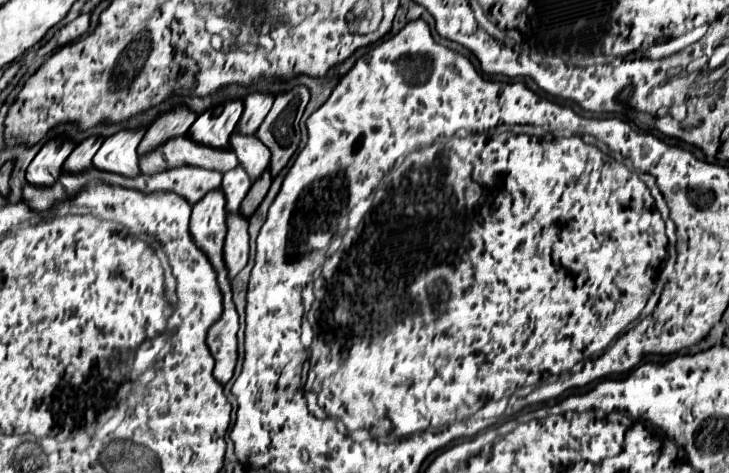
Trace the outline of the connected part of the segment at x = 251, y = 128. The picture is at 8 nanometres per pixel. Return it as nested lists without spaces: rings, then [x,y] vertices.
[[[250,94],[244,102],[244,114],[238,122],[238,132],[244,136],[254,136],[274,102],[272,94]]]

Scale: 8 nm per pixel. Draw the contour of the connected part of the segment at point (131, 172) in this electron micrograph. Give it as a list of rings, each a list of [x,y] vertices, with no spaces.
[[[120,130],[114,136],[106,138],[100,150],[96,152],[92,166],[104,172],[124,174],[134,178],[140,174],[138,168],[138,144],[144,136],[144,130]]]

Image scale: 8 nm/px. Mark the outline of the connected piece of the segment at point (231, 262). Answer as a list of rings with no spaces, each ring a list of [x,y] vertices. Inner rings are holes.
[[[228,214],[228,234],[224,242],[224,264],[232,280],[248,262],[248,220],[240,214]]]

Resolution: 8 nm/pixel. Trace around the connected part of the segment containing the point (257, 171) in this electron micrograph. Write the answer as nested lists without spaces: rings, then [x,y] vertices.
[[[232,134],[232,150],[238,156],[238,164],[246,170],[250,180],[258,180],[260,174],[268,168],[270,150],[258,138],[240,138],[240,134]]]

